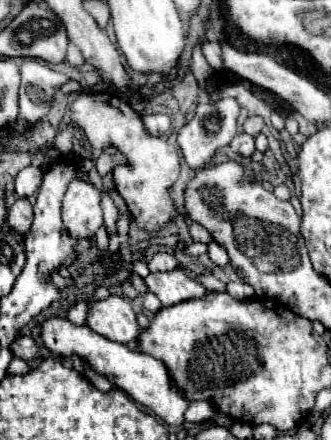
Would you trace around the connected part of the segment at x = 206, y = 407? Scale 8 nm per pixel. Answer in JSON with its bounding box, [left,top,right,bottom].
[186,401,214,423]

